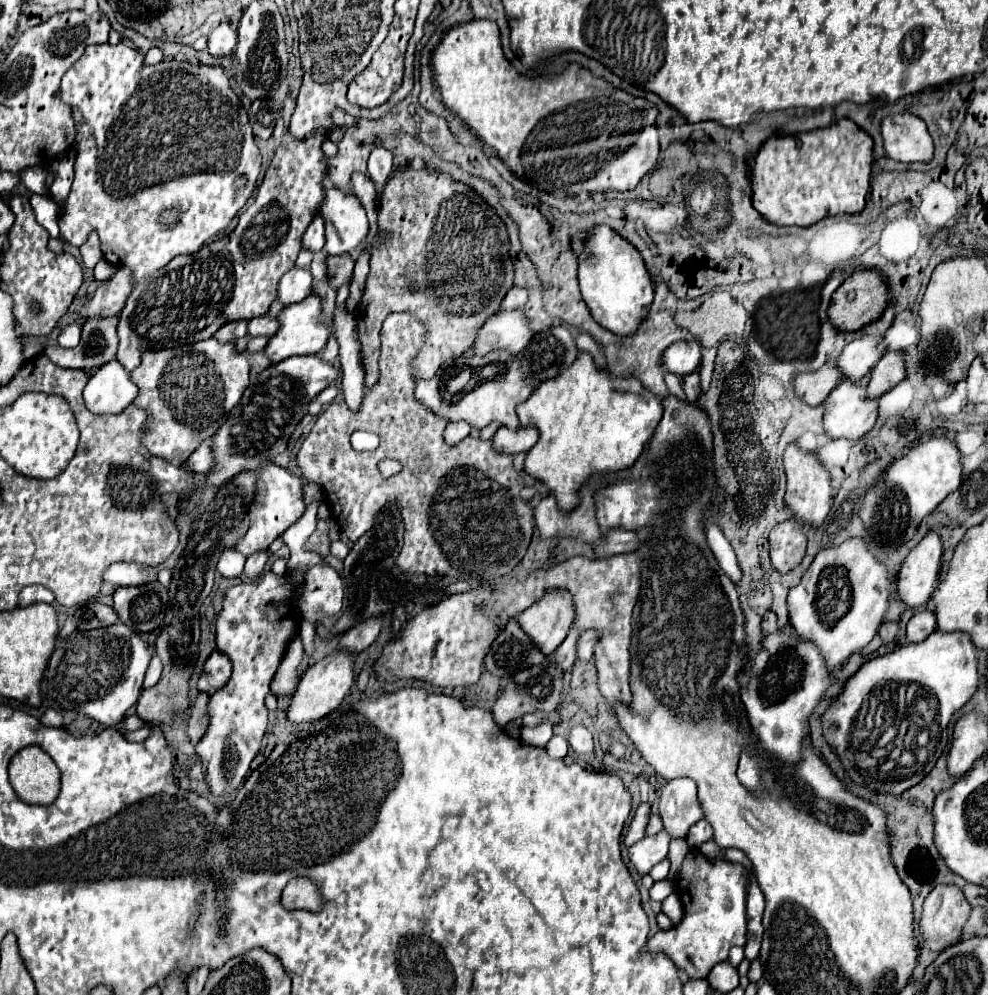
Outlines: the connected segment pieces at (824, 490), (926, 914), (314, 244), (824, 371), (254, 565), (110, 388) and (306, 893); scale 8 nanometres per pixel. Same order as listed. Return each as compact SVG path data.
M792 442L784 450L784 470L788 478L784 500L788 508L794 512L794 518L810 526L822 524L832 508L832 488L830 488L830 474L820 462L820 458L814 452L806 452L796 442Z
M938 884L924 900L922 946L942 952L960 940L972 906L956 886Z
M314 216L314 220L310 222L304 238L302 238L304 248L308 248L310 252L320 252L324 246L324 220L318 216Z
M828 360L814 372L798 374L794 380L794 390L808 406L820 406L826 396L838 386L840 378L842 374L836 366L836 360Z
M258 550L258 552L254 552L254 554L248 556L248 560L246 560L244 574L246 574L248 578L258 578L258 576L262 574L262 570L264 570L266 560L268 560L268 552L266 552L266 550Z
M118 360L102 364L84 388L84 402L96 414L118 414L138 396L138 386Z
M298 876L298 878L292 878L288 882L288 886L284 888L282 906L288 910L302 908L302 910L318 912L324 908L324 900L322 900L322 894L314 880Z

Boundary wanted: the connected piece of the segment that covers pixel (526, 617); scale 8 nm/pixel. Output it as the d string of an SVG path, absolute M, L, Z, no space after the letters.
M550 588L518 616L518 624L534 638L534 642L538 642L538 648L544 654L552 654L566 638L574 618L576 612L568 590Z

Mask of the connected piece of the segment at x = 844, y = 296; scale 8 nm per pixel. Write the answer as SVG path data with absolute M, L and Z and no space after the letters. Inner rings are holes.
M862 268L862 270L856 270L852 272L840 286L838 290L832 294L832 302L830 302L830 322L838 328L838 330L844 330L844 332L854 332L854 330L860 330L862 326L866 326L868 322L876 320L882 316L884 308L888 304L888 288L886 288L886 282L882 280L882 276L876 272L876 270L870 270L870 268ZM854 292L854 300L848 298L848 294Z

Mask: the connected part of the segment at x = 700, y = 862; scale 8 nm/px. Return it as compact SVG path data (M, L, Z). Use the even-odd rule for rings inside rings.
M690 852L680 870L676 894L680 894L684 904L682 922L666 932L660 930L654 934L646 950L668 956L690 978L706 978L718 962L728 960L732 946L746 944L746 870L738 864L724 860L712 862L698 852Z

